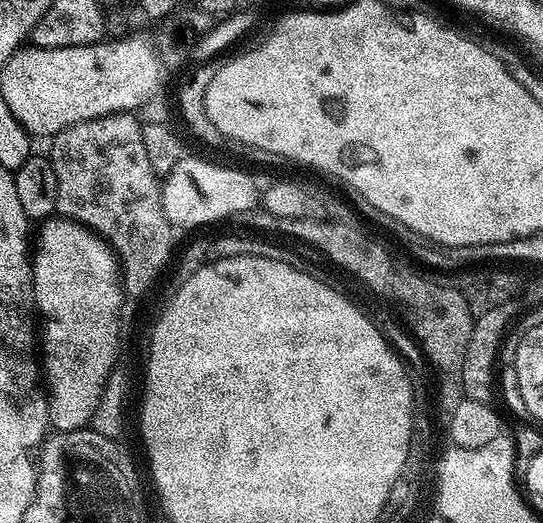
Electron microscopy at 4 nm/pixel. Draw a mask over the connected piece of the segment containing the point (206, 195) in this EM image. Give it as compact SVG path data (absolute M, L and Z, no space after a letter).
M205 157L181 159L177 168L171 172L169 181L162 186L161 200L170 223L177 229L201 227L204 223L217 223L228 216L237 217L241 215L237 207L244 207L248 212L258 202L245 175L218 170L217 162L210 162Z

